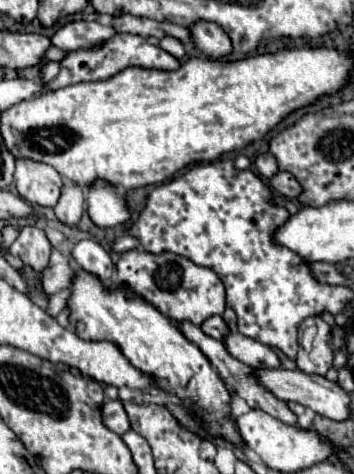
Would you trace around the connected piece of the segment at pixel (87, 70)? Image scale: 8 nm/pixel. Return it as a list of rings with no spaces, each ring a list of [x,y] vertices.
[[[117,34],[103,46],[97,46],[93,50],[77,50],[69,52],[69,56],[63,62],[45,62],[41,66],[41,82],[45,84],[45,90],[57,90],[69,84],[87,82],[87,80],[107,80],[115,76],[117,72],[125,70],[127,66],[139,66],[139,68],[151,68],[151,70],[167,70],[175,72],[179,70],[179,60],[175,60],[165,50],[151,46],[145,38],[133,36],[133,34]]]

